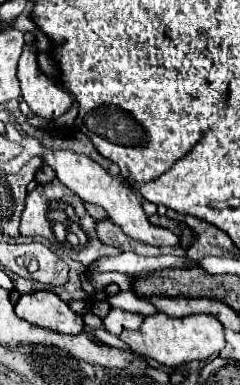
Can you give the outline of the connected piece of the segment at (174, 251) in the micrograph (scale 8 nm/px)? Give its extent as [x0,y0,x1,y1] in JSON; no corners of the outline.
[97,221,185,255]

